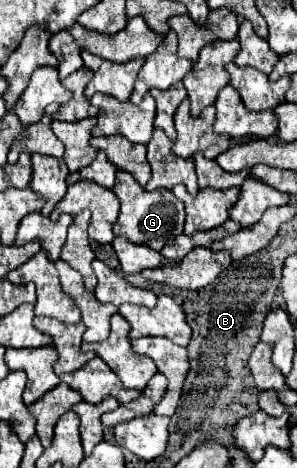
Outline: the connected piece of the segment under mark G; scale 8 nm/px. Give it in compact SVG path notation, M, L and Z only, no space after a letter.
M118 171L112 191L120 201L120 215L118 215L118 221L114 223L116 237L126 237L128 241L134 241L138 245L146 245L154 251L160 251L172 237L182 233L184 205L168 189L146 191L134 181L134 177L130 173Z

